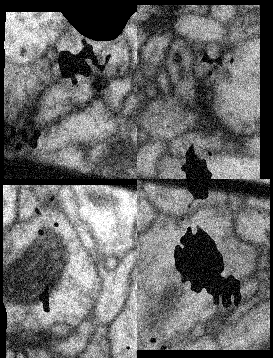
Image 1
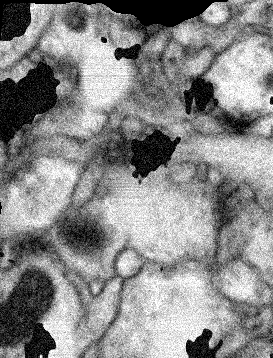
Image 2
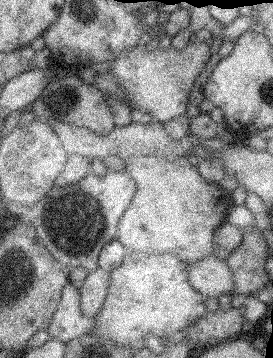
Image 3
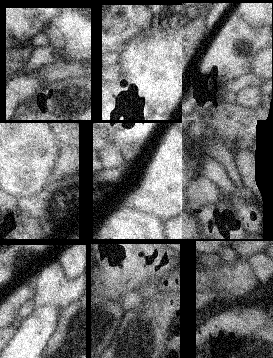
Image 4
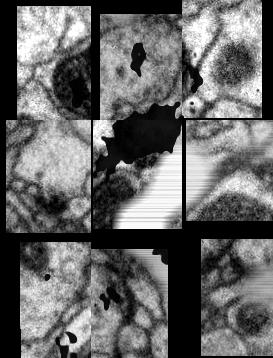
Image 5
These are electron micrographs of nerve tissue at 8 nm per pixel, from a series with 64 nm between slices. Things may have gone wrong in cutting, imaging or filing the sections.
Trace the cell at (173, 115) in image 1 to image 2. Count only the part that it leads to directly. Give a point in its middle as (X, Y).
(148, 108)

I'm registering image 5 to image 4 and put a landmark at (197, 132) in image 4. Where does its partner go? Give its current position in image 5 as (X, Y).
(122, 276)

